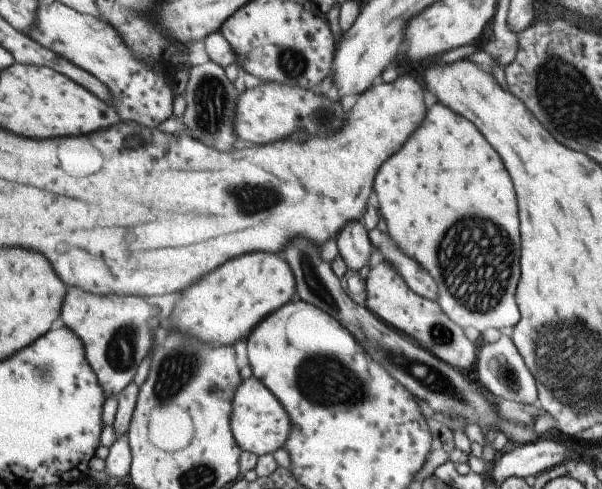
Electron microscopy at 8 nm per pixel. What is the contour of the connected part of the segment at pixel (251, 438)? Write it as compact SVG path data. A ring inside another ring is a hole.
M253 376L242 379L233 394L231 407L229 429L242 451L259 456L273 453L283 446L288 438L291 422L284 407L259 379Z

